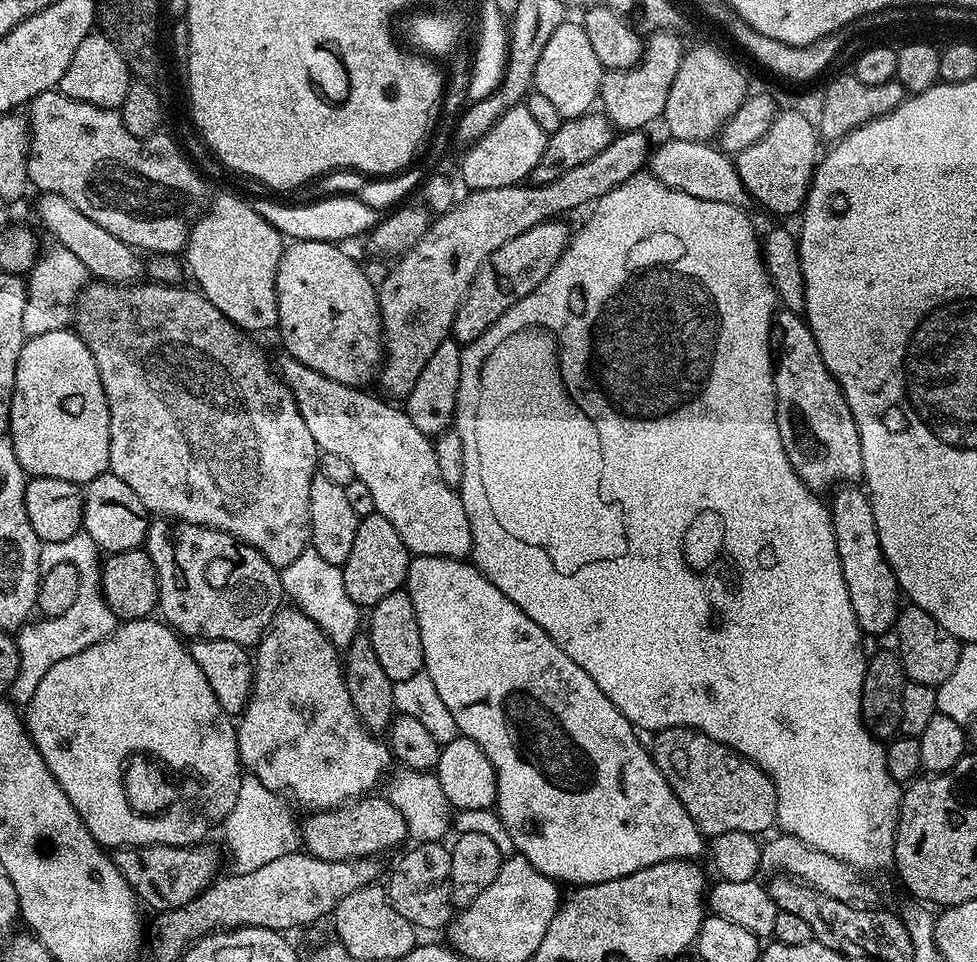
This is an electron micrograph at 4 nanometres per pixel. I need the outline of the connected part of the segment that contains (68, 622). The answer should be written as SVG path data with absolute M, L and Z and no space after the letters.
M81 530L66 538L66 542L41 544L41 569L58 566L58 562L66 562L74 566L74 570L78 570L78 598L70 605L70 610L66 610L66 614L33 619L15 633L18 646L18 676L12 683L10 699L17 706L26 706L30 698L34 698L34 690L38 690L42 678L46 678L50 666L62 662L62 658L74 658L74 654L82 654L82 650L102 642L116 629L118 623L114 610L110 610L100 589L102 549L94 542L94 538L90 538L87 532Z

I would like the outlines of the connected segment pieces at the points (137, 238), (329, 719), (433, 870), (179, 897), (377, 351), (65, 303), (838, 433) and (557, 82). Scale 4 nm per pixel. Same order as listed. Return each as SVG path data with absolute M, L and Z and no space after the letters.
M58 90L34 97L27 105L26 115L28 129L32 131L28 147L28 182L33 189L62 194L62 198L74 202L90 222L98 222L102 230L110 230L114 238L137 250L148 254L180 254L187 249L188 235L205 211L206 199L201 173L193 167L176 140L157 134L145 143L126 130L119 111L75 100Z
M295 606L281 607L254 649L252 693L238 717L236 745L243 771L258 778L261 789L269 788L272 794L289 792L312 810L338 808L369 795L375 789L372 787L385 779L388 763L394 760L387 743L368 731L358 718L358 710L354 710L354 702L350 702L341 653L322 629Z
M447 843L416 844L397 862L392 877L386 881L388 897L394 910L398 910L398 914L402 914L402 918L406 918L406 922L418 930L443 929L453 915L451 861L452 854Z
M201 842L187 848L165 844L125 846L115 849L111 858L114 866L118 866L122 878L126 878L126 882L131 886L137 901L145 905L148 903L152 910L167 910L189 904L197 894L217 879L221 871L220 856L206 845L207 843Z
M297 240L285 247L278 274L278 333L284 343L283 351L293 356L302 366L353 386L368 386L377 379L385 359L382 329L380 327L380 298L377 285L343 252L339 243Z
M52 246L47 252L48 249L37 259L26 280L28 297L26 308L22 310L22 326L25 337L28 338L53 332L59 328L68 328L74 320L76 299L90 280L86 266L82 266L82 262L78 262L78 258L70 254L70 250Z
M777 311L774 316L774 332L777 337L780 335L780 352L778 348L772 373L776 391L776 421L786 458L790 458L790 466L794 466L794 474L798 474L803 484L817 494L824 494L824 491L827 493L845 482L859 481L863 477L864 467L858 426L854 422L854 414L850 414L850 406L838 382L830 374L826 362L822 362L818 342L814 342L814 334L808 329L807 319L798 312Z
M565 22L550 34L550 42L542 49L542 58L538 58L535 91L551 101L564 120L593 111L600 95L600 79L606 69L598 62L598 54L590 47L590 38L586 38L583 23Z

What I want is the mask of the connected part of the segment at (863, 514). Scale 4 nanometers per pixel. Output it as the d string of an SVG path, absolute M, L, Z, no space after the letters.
M840 486L831 493L832 529L838 546L838 558L842 562L842 578L846 578L850 606L854 606L854 618L861 633L880 636L895 629L896 617L900 615L902 607L902 593L894 570L882 550L867 491L863 487L856 487L860 486Z

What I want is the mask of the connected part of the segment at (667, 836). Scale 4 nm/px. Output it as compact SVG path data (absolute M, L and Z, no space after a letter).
M412 556L408 562L408 579L406 581L406 591L410 602L414 606L414 614L418 618L418 634L422 634L422 654L424 655L423 671L427 672L430 682L434 682L434 690L438 690L438 694L442 698L442 702L446 702L450 714L454 714L454 722L456 723L456 731L459 735L470 738L474 742L478 742L478 746L482 746L482 754L486 754L486 758L490 758L490 766L494 766L496 771L496 802L495 811L500 811L500 824L504 827L504 832L508 835L508 840L513 844L515 851L526 858L526 862L530 862L530 866L534 866L534 870L538 870L542 874L546 874L546 878L555 880L561 885L567 886L583 886L585 884L601 884L602 882L610 882L617 880L623 876L634 874L638 870L642 870L646 866L654 866L658 862L666 862L667 860L691 860L695 861L696 856L705 855L706 837L703 832L698 830L698 826L690 814L686 814L686 806L682 806L682 802L678 802L678 798L674 794L674 790L670 790L670 786L666 782L666 778L662 778L662 774L658 770L658 766L652 761L651 751L639 740L637 729L627 718L618 710L618 706L614 706L614 702L610 702L610 698L606 698L606 694L602 694L602 690L598 690L598 682L594 682L594 678L590 678L590 674L586 674L586 670L582 670L582 666L578 666L578 662L574 662L574 658L566 658L566 650L562 650L562 646L558 646L558 642L554 642L554 638L550 638L550 634L546 634L546 630L542 630L542 626L538 626L538 622L534 622L534 618L526 618L526 614L522 614L522 610L518 610L518 606L514 606L514 602L510 602L510 598L506 598L506 594L502 594L502 590L498 590L498 586L494 586L494 582L490 582L476 569L475 563L469 562L467 559L455 560L454 558L442 558L441 556Z

